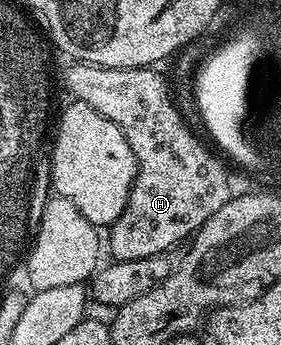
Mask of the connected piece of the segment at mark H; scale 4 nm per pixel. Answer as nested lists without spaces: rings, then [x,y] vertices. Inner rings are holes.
[[[80,62],[70,65],[65,84],[74,92],[72,95],[123,130],[137,163],[127,206],[108,229],[108,251],[110,248],[117,260],[168,253],[180,240],[188,241],[215,210],[230,200],[229,176],[224,166],[185,125],[186,117],[177,105],[170,81],[165,81],[156,67],[104,68]]]

